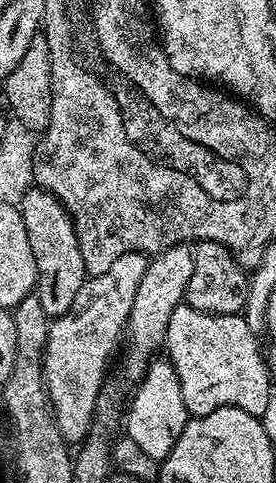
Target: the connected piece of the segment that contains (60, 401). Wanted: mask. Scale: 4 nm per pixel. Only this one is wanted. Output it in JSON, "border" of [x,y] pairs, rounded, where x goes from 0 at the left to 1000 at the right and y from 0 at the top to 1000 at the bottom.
{"border":[[[522,526],[431,530],[388,563],[341,576],[312,573],[286,613],[272,613],[272,629],[257,629],[228,656],[181,665],[156,745],[163,810],[178,814],[192,865],[239,917],[290,919],[330,894],[366,803],[388,791],[380,764],[395,758],[395,739],[406,733],[413,739],[442,706],[453,671],[489,629],[489,602],[536,553],[540,534]]]}

